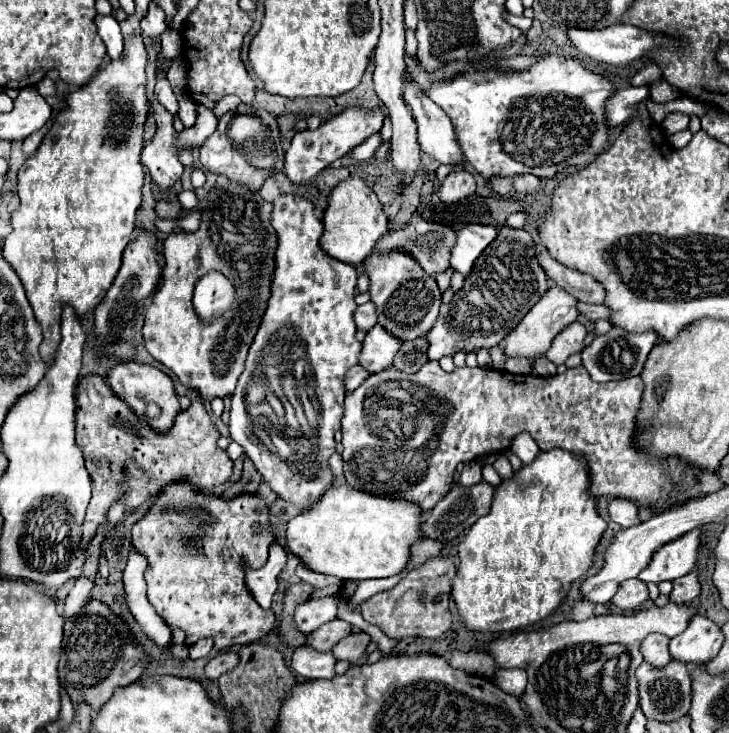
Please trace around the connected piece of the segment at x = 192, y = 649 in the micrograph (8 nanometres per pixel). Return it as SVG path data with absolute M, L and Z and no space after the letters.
M205 638L205 640L197 640L195 644L189 646L189 658L197 660L197 658L205 658L209 652L213 650L213 640Z

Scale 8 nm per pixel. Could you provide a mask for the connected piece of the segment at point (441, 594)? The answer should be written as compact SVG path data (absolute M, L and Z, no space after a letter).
M429 558L421 568L411 570L399 580L399 584L387 592L379 592L361 604L361 616L365 622L379 626L389 638L439 638L451 626L451 580L455 566L449 558Z

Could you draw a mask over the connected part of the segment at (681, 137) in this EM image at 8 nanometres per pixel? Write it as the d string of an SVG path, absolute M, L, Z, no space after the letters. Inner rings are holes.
M689 130L685 132L677 132L677 134L671 134L669 136L669 142L673 144L673 148L685 148L689 144L689 140L693 138L693 134Z

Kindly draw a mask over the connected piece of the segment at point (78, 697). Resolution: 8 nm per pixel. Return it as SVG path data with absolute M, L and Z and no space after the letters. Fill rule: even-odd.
M89 598L81 612L67 618L63 624L63 644L59 660L59 678L61 686L77 706L81 700L89 702L93 712L97 712L115 692L117 686L127 686L139 680L151 656L135 640L131 628L123 618L119 618L107 604L101 600Z

